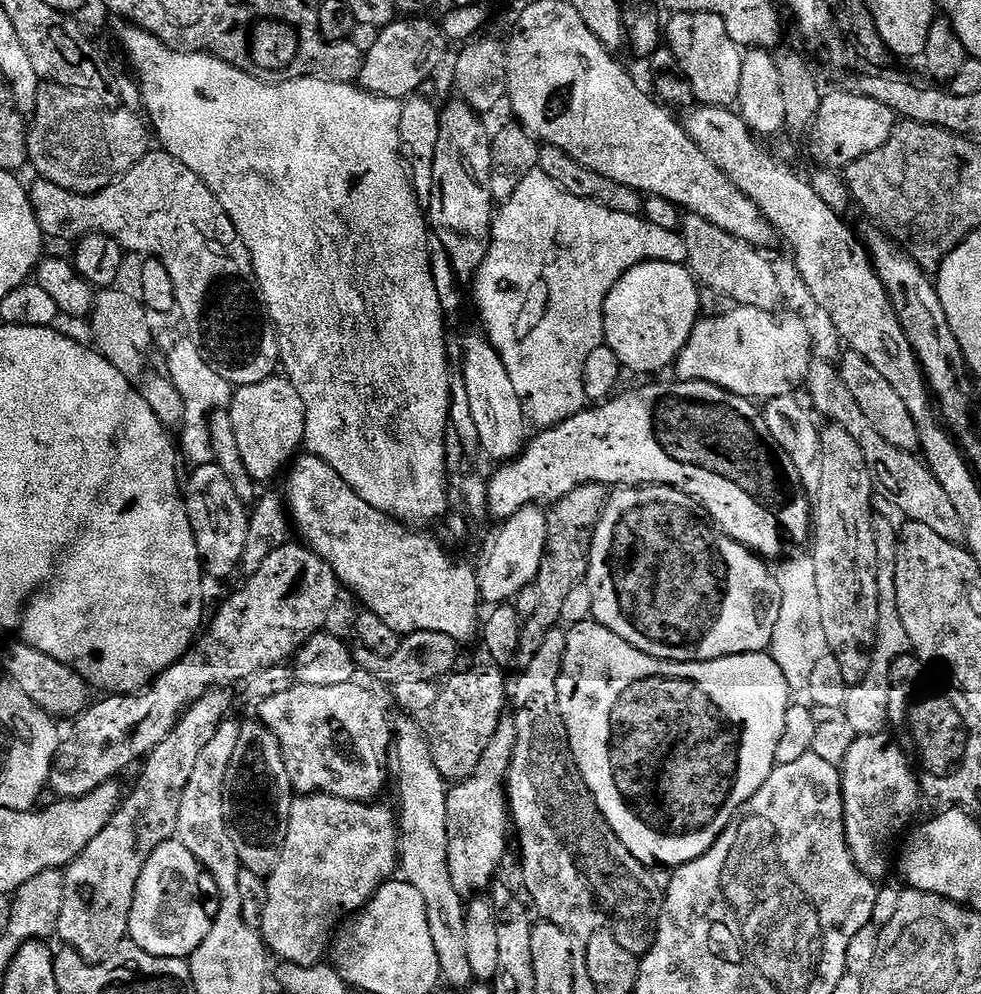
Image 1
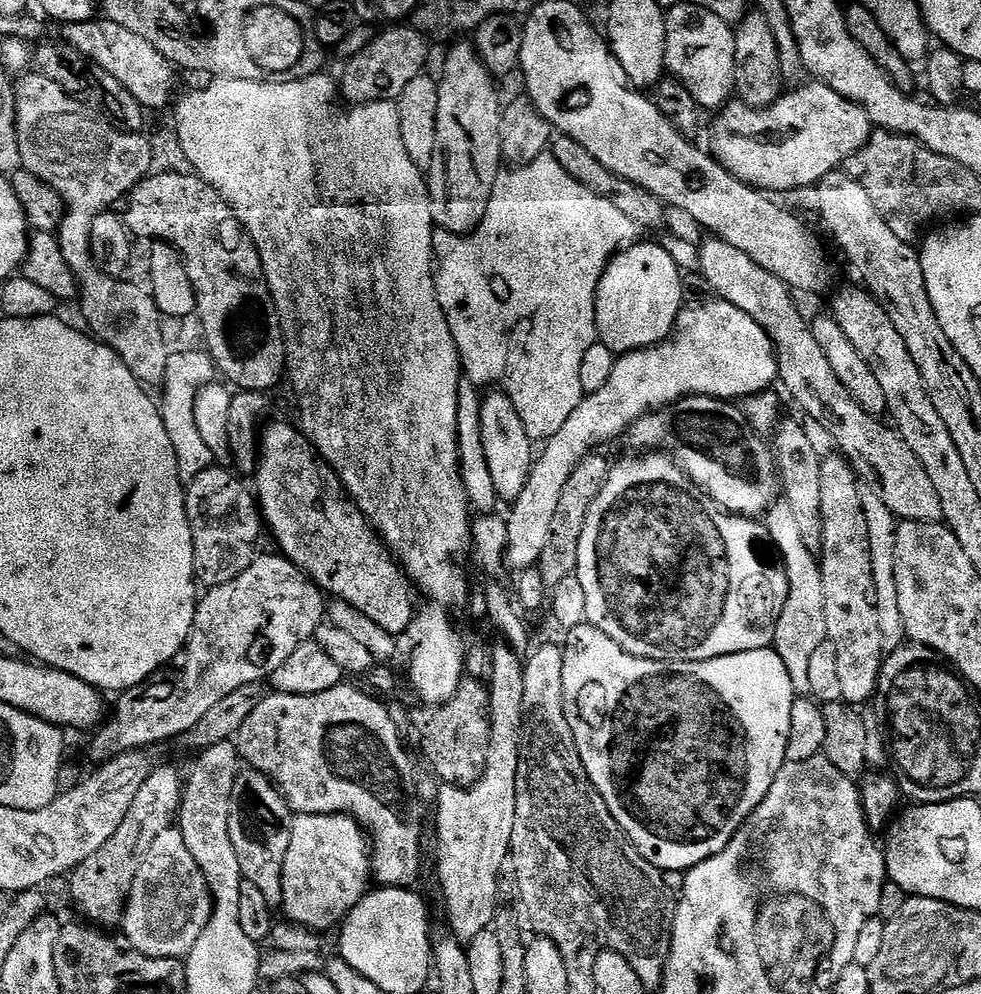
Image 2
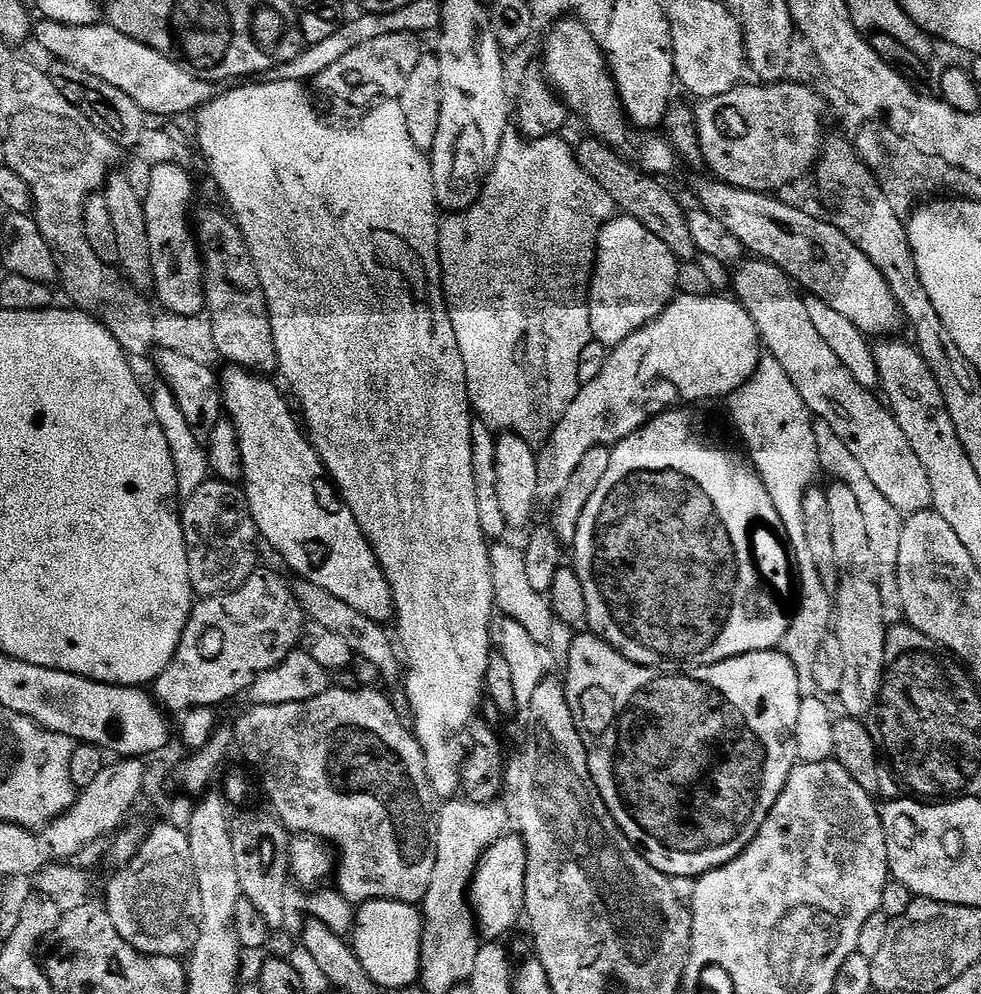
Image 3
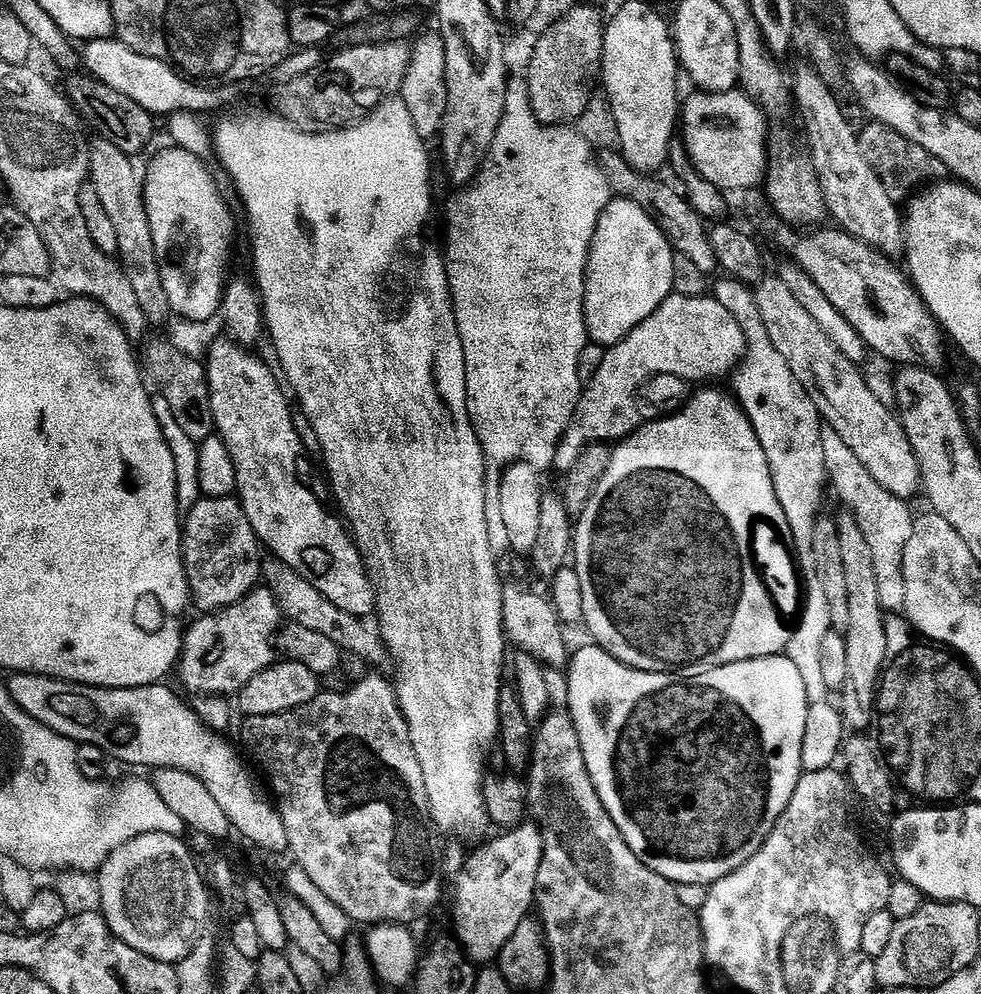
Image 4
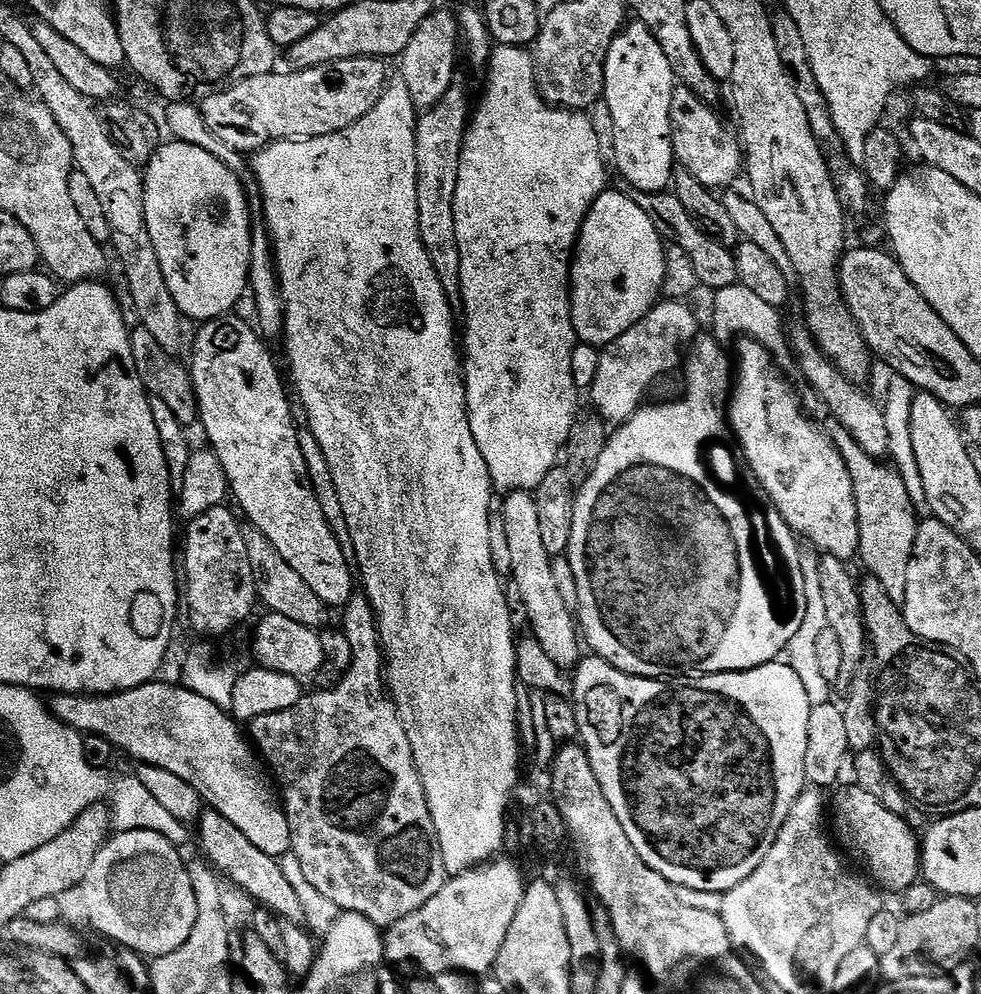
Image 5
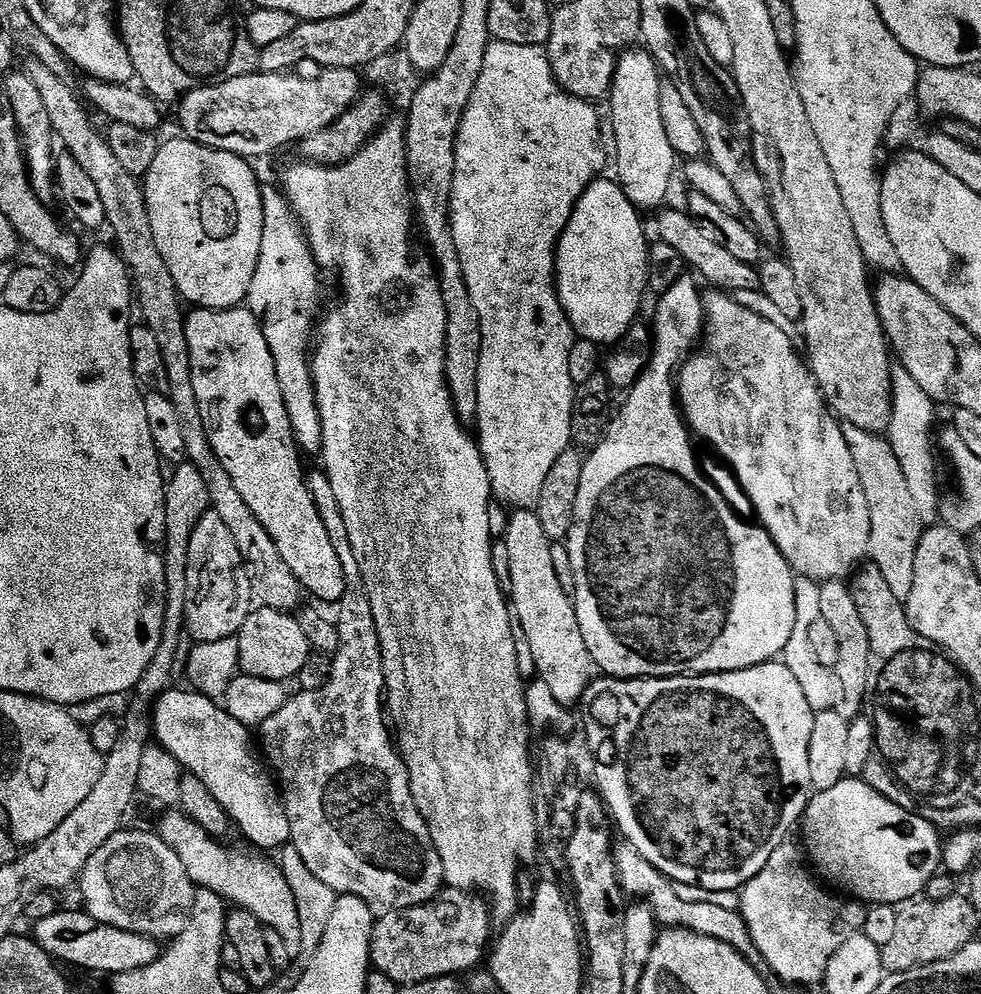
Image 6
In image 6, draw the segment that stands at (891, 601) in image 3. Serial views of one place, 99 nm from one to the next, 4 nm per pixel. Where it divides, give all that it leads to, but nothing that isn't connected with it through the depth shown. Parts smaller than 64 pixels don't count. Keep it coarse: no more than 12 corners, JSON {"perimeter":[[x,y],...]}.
{"perimeter":[[844,424],[866,506],[867,559],[894,598],[914,587],[924,533],[883,435]]}

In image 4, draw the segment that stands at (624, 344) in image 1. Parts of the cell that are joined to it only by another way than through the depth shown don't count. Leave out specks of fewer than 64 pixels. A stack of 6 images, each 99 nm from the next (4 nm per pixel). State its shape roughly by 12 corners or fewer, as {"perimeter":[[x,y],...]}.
{"perimeter":[[629,200],[594,230],[588,339],[607,350],[676,284],[677,253]]}

